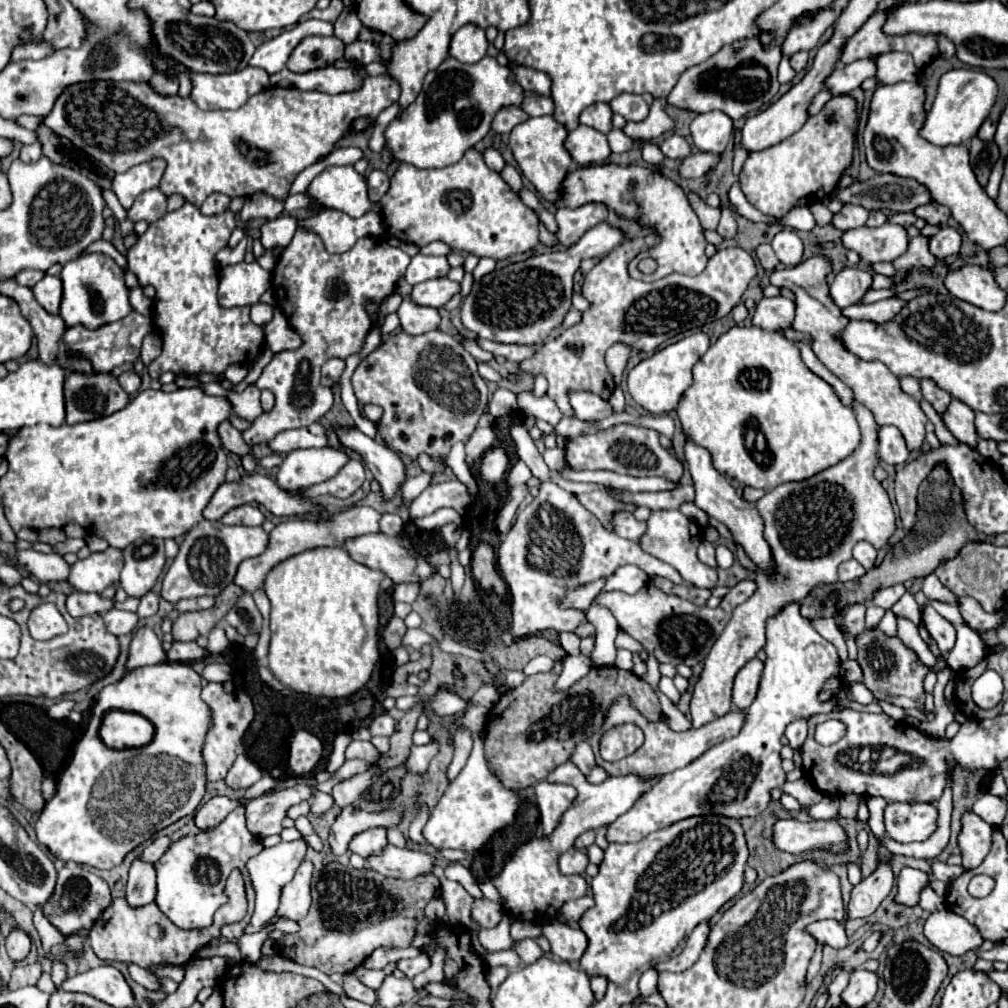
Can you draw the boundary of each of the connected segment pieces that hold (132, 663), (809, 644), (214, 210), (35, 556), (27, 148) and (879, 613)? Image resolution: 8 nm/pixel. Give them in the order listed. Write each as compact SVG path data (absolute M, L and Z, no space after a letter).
M148 626L140 628L132 642L130 642L130 652L128 652L128 660L126 660L126 674L142 668L142 666L152 666L152 664L160 664L166 660L166 652L156 636L156 632Z
M800 602L786 604L776 616L768 618L766 624L766 662L764 662L764 672L762 680L758 686L758 694L752 702L752 706L746 712L746 724L738 736L732 740L724 740L722 744L716 744L708 752L704 752L700 758L690 762L688 766L664 774L660 782L652 786L650 792L646 792L626 814L616 818L606 832L608 842L640 842L644 836L648 836L654 830L660 830L664 826L670 826L682 818L688 816L704 816L704 814L722 814L722 816L732 816L732 818L744 818L744 816L756 816L760 814L768 802L770 802L770 790L780 788L784 784L786 772L782 770L782 760L780 760L780 738L784 734L786 724L800 716L814 716L818 712L824 712L824 704L818 702L818 690L824 684L826 678L838 674L838 654L836 648L826 642L808 620L800 616Z
M214 192L214 194L210 194L210 196L204 200L200 212L202 212L202 214L220 214L220 212L228 210L228 204L230 204L230 198L228 198L228 196L224 196L224 194L220 194L220 192Z
M18 550L18 562L30 572L34 574L42 584L58 580L58 582L66 582L68 572L70 572L70 564L58 556L58 554L40 554L36 550Z
M36 140L34 144L24 144L22 152L20 152L20 160L22 162L36 162L42 156L42 144L40 140Z
M868 604L868 610L866 610L866 626L868 628L876 628L876 624L882 620L882 616L884 616L884 610L880 606Z

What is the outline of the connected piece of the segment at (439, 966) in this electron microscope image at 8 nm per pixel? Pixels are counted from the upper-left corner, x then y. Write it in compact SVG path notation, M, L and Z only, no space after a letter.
M436 948L430 954L430 960L432 960L432 966L414 978L414 984L418 990L424 988L428 982L442 982L444 980L444 952L442 952L442 948Z

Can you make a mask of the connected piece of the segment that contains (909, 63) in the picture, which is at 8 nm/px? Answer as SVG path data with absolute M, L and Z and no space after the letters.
M888 52L884 56L876 58L876 78L882 84L896 84L902 80L918 80L918 68L912 60L912 56L908 56L908 52Z

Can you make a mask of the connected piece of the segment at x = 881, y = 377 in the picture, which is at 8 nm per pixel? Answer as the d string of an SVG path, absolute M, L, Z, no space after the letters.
M818 254L812 256L792 268L782 268L782 270L774 270L770 276L770 284L774 286L784 286L788 290L794 292L796 296L796 320L794 320L794 328L798 332L810 334L812 336L812 350L816 352L818 360L832 372L836 374L844 384L848 384L854 392L854 398L864 404L876 418L876 424L892 424L896 428L900 428L900 432L906 438L908 450L918 450L924 442L924 424L928 422L928 418L924 416L924 412L920 410L920 404L904 394L900 390L898 378L892 376L892 372L880 364L878 360L860 360L858 356L852 356L852 352L848 352L848 348L844 348L844 344L840 344L840 340L836 340L836 336L848 326L848 318L842 314L842 310L836 306L836 302L830 296L830 288L826 282L826 276L832 272L832 264L826 256Z

